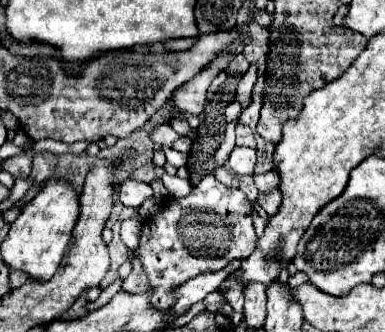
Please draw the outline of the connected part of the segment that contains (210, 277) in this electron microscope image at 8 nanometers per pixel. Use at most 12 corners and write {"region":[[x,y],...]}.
{"region":[[238,264],[222,272],[206,272],[178,288],[178,304],[172,312],[182,316],[194,302],[210,292],[234,272]]}

